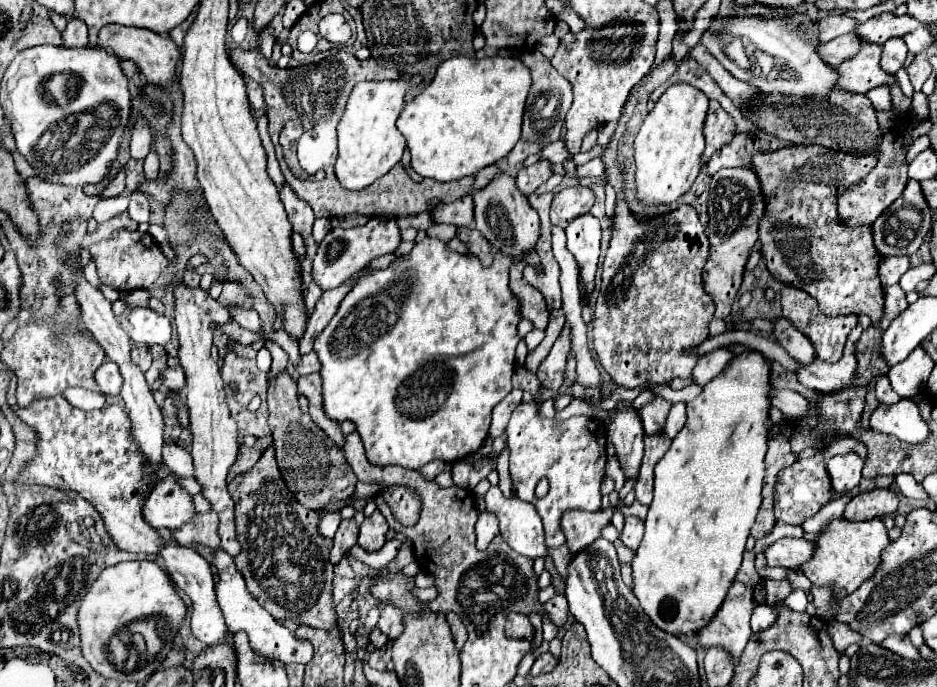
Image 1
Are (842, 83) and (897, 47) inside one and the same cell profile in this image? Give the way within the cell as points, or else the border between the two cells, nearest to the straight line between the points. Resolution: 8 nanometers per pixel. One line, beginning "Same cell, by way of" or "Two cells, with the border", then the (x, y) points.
Two cells, with the border (883, 46), (883, 52), (881, 53), (880, 58), (881, 69), (884, 69), (885, 73), (891, 74), (893, 77), (896, 77)

